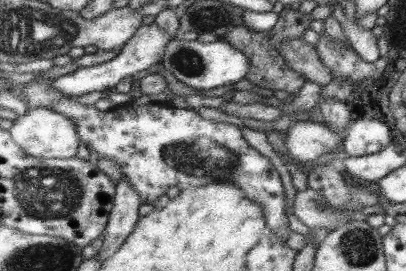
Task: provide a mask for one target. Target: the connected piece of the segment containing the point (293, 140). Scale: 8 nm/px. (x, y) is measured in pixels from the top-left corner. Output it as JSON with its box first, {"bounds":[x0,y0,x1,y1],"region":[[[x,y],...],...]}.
{"bounds":[286,121,343,162],"region":[[[298,121],[286,130],[288,157],[295,162],[310,162],[343,144],[343,134],[322,123]]]}

